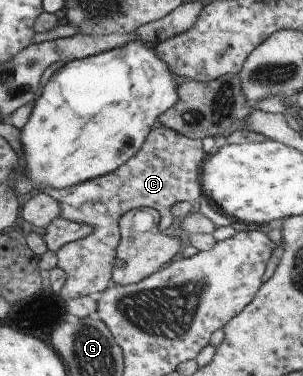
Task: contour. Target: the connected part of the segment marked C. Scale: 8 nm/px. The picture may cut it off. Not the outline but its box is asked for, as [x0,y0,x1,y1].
[40,126,205,301]

